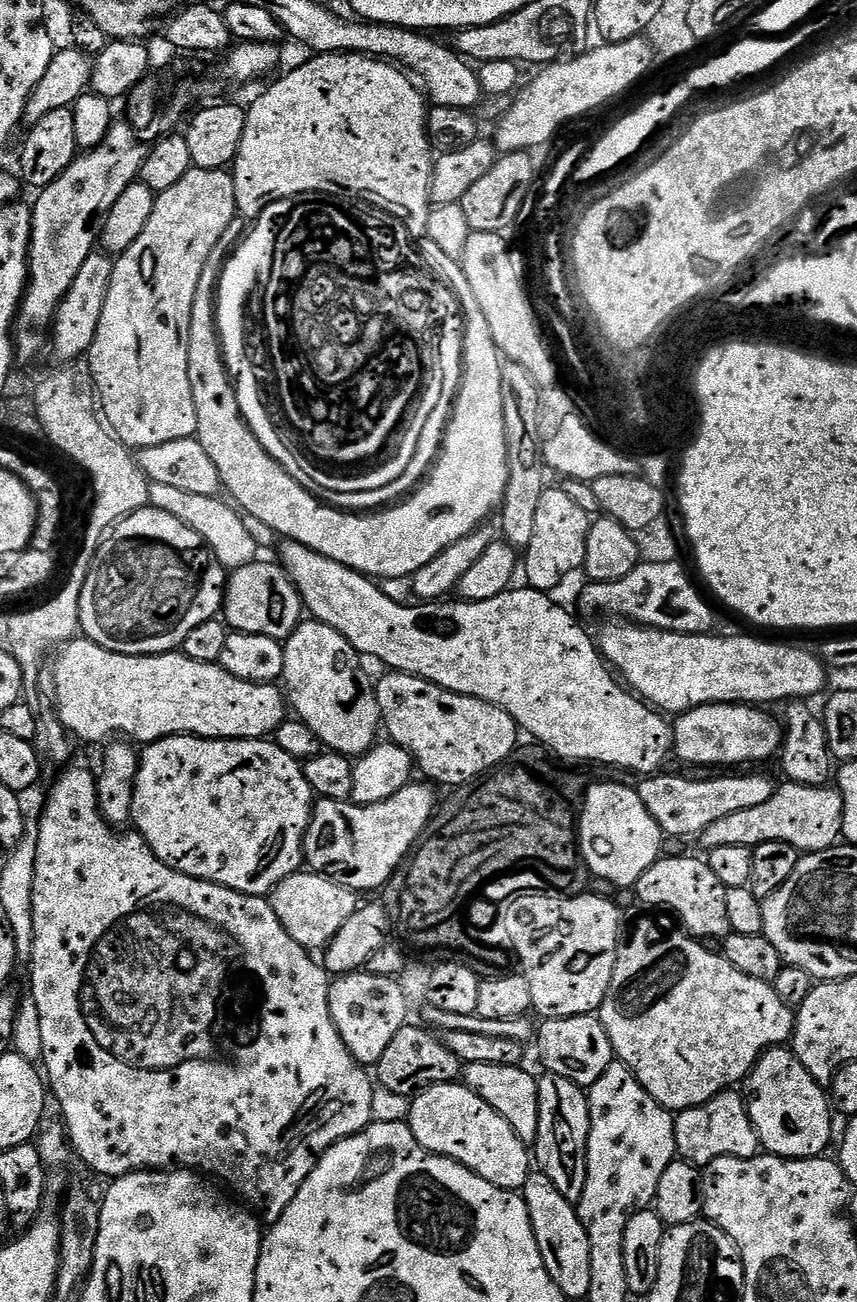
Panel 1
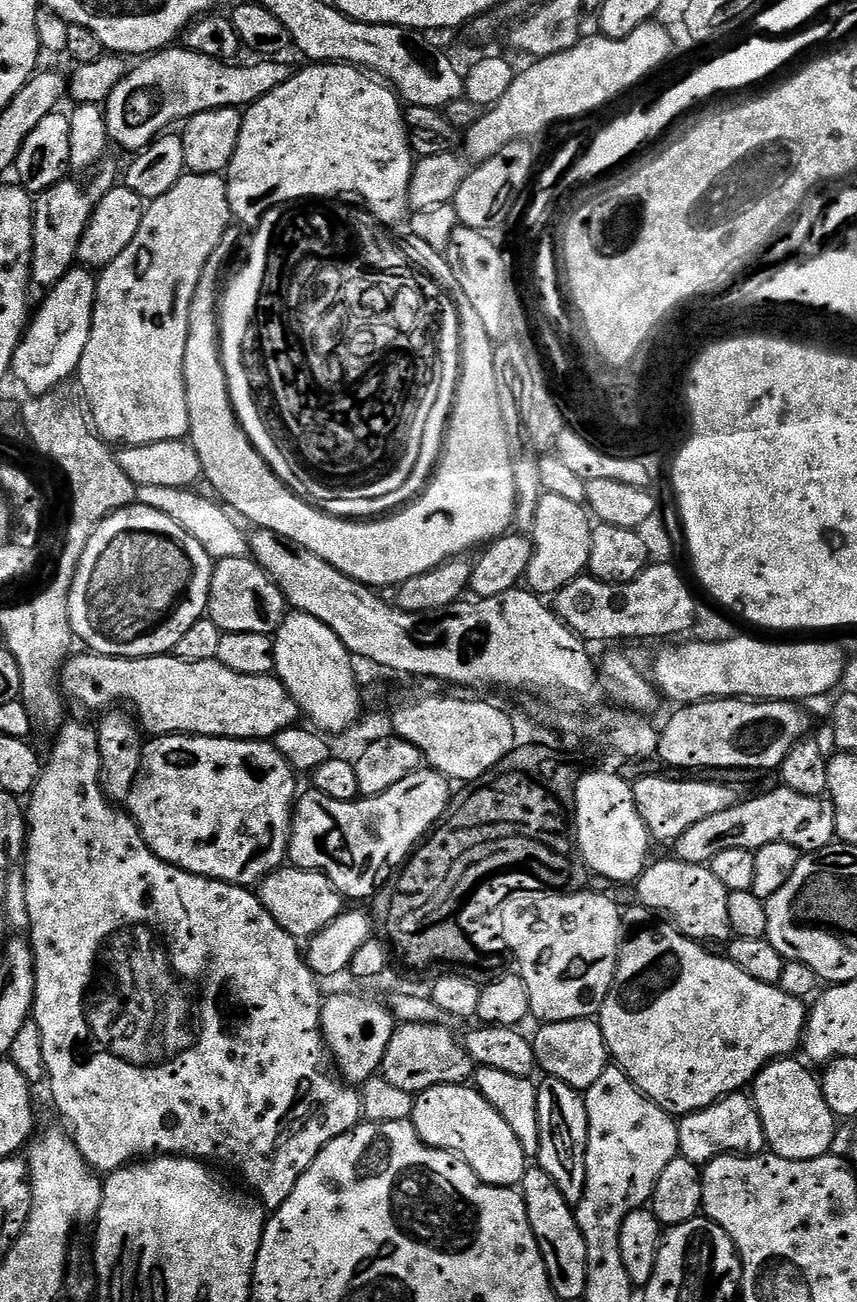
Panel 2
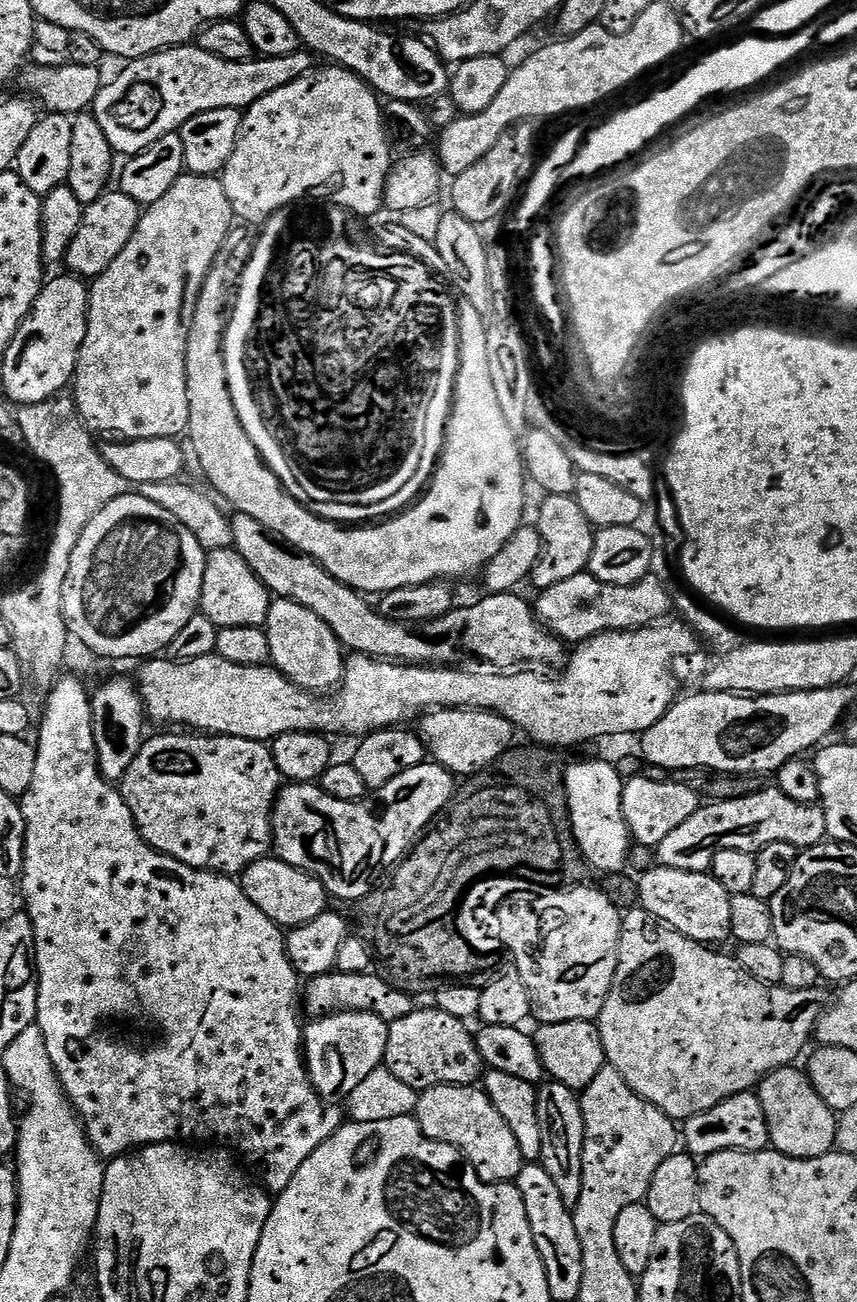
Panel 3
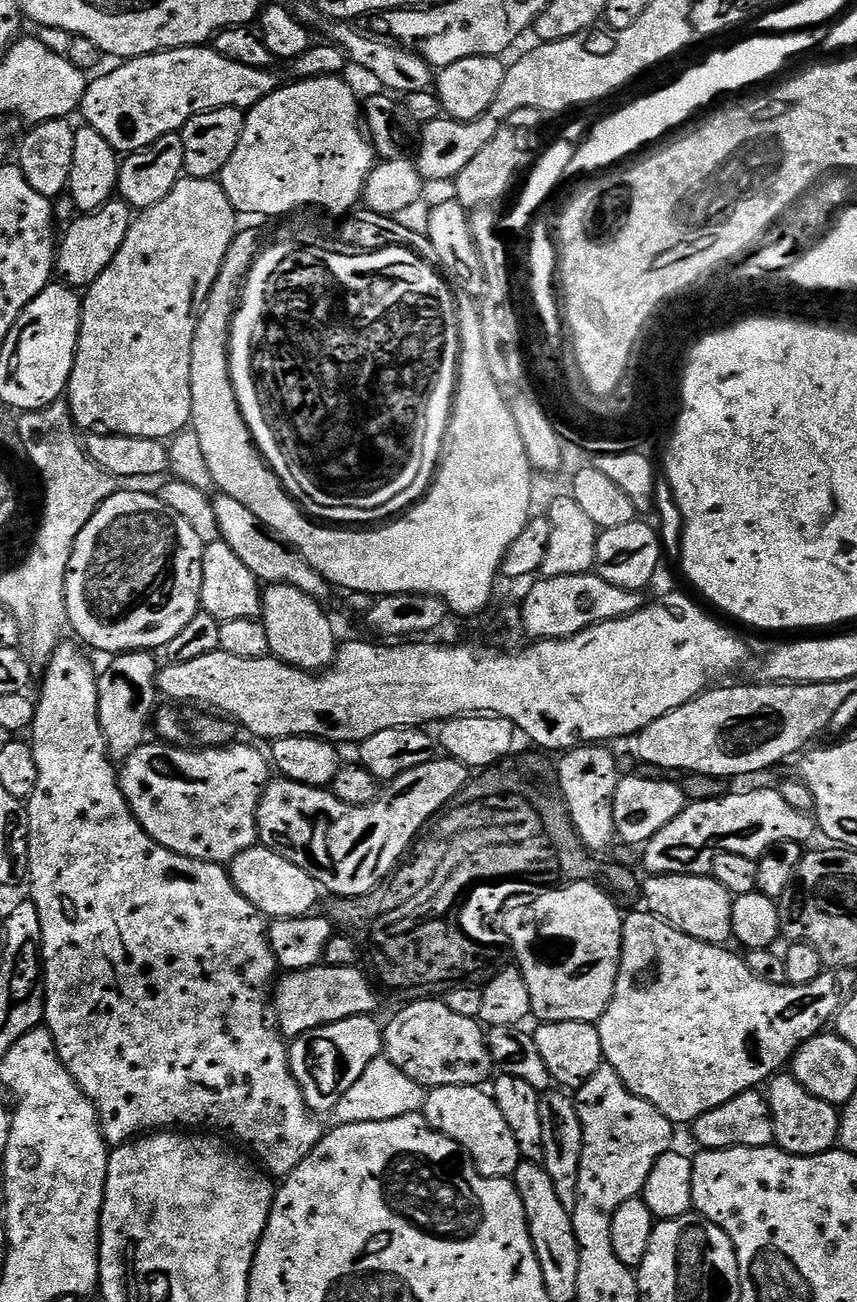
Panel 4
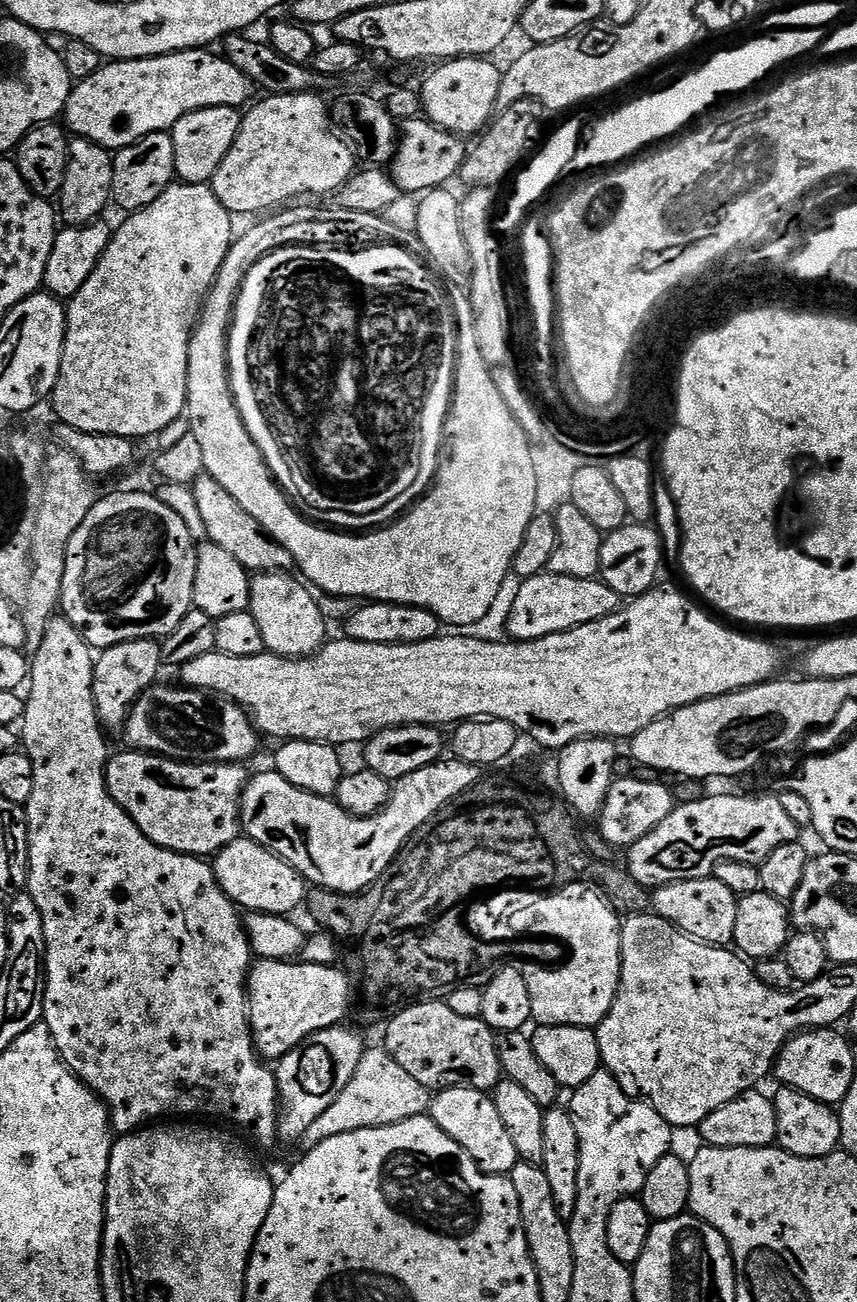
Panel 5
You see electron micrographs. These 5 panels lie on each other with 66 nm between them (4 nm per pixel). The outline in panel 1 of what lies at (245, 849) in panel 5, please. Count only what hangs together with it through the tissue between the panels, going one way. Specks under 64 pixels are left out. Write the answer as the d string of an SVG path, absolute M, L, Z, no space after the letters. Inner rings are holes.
M301 870L290 874L290 878L282 878L278 886L270 894L270 903L274 914L278 914L278 922L303 948L309 950L323 950L328 943L346 926L346 922L358 907L357 893L350 891L346 886L337 884L318 872Z

